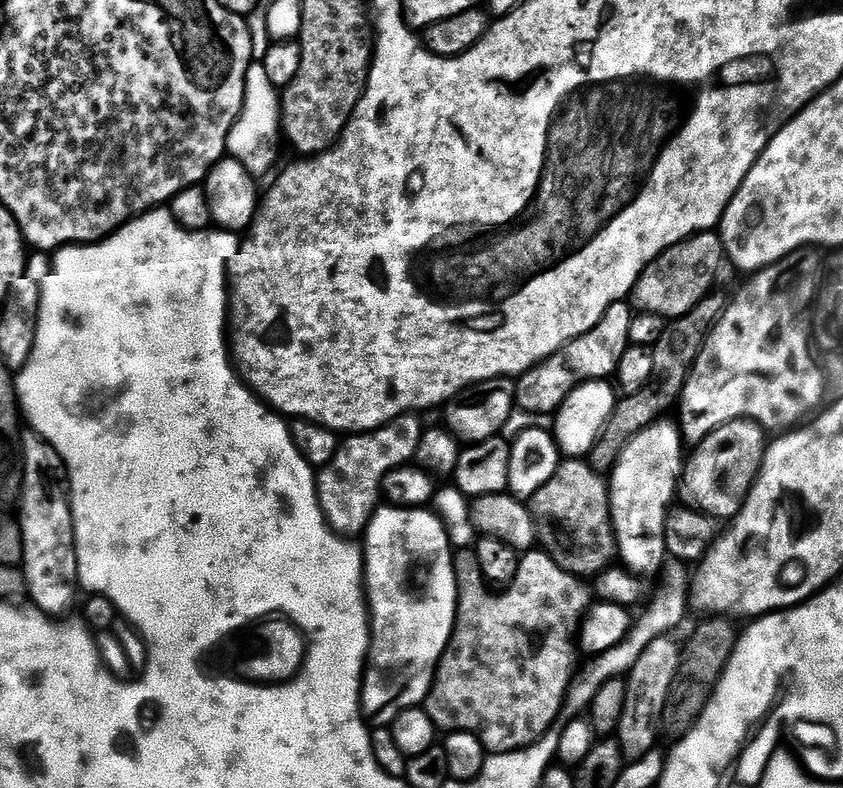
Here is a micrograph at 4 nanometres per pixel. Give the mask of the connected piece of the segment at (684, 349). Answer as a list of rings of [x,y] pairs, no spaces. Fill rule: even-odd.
[[[710,294],[690,314],[679,316],[677,320],[667,325],[668,329],[656,340],[656,348],[651,349],[654,370],[651,385],[642,389],[633,396],[625,395],[617,403],[616,410],[610,422],[604,427],[604,433],[600,441],[595,444],[590,453],[590,463],[597,472],[601,474],[611,473],[612,469],[619,462],[622,452],[631,440],[652,423],[651,420],[667,406],[675,401],[680,393],[684,391],[684,384],[688,380],[688,374],[692,371],[698,354],[703,351],[704,343],[708,339],[708,333],[712,331],[716,321],[723,314],[726,307],[725,297]]]

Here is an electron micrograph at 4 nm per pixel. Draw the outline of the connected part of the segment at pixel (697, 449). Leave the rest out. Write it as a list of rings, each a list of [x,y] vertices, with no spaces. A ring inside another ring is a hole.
[[[753,419],[732,420],[714,429],[704,441],[691,449],[692,457],[686,460],[683,469],[682,484],[688,487],[692,500],[701,513],[715,518],[717,521],[731,521],[740,513],[740,507],[752,483],[760,475],[760,468],[767,452],[765,429]]]

